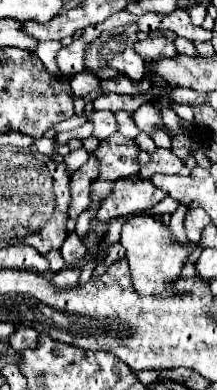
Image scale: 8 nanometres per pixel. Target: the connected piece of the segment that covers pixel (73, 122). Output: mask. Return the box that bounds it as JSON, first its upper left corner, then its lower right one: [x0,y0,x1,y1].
[52,114,86,133]

